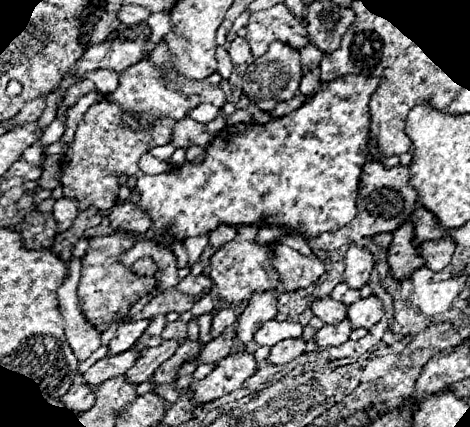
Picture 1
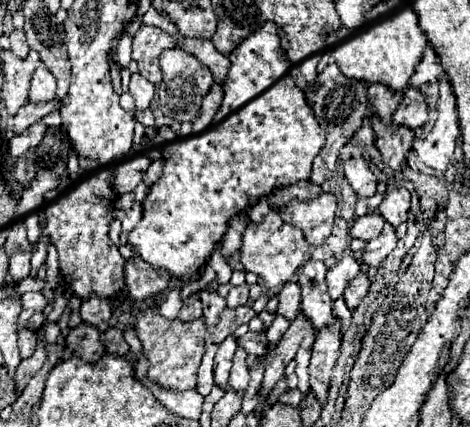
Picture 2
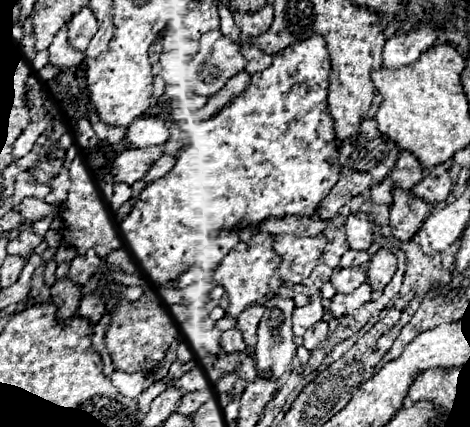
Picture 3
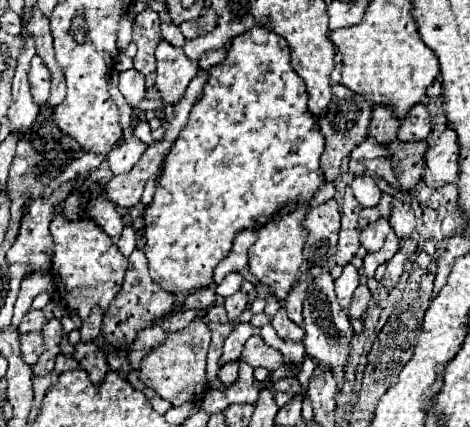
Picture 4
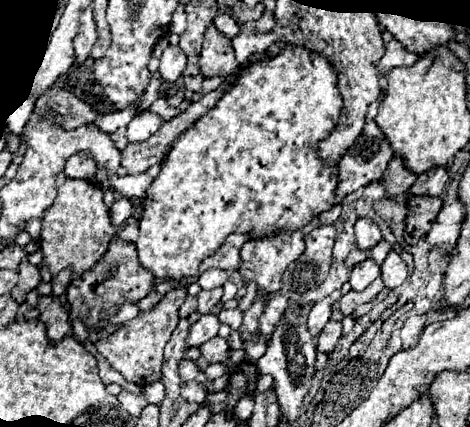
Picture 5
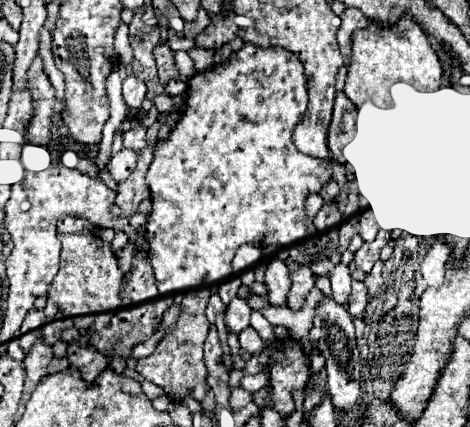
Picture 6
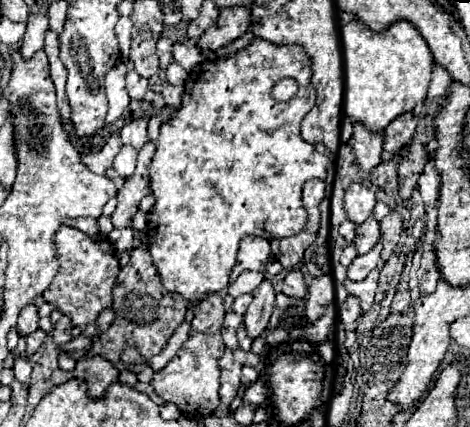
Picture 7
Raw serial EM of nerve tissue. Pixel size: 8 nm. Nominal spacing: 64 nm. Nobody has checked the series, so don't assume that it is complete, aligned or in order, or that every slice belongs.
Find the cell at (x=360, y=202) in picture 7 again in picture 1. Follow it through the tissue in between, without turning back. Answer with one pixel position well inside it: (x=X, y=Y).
(x=359, y=261)

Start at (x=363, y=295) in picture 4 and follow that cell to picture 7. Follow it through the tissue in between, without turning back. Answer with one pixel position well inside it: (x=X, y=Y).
(x=350, y=312)

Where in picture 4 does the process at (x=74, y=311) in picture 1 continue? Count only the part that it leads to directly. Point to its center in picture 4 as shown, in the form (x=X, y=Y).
(x=178, y=415)

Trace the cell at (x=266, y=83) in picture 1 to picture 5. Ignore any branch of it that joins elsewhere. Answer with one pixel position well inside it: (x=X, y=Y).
(x=217, y=59)

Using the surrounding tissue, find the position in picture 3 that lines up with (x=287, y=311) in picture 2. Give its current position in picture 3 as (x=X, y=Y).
(x=243, y=331)

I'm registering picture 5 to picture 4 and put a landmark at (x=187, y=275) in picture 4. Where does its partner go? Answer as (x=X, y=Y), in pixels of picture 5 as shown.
(x=171, y=259)

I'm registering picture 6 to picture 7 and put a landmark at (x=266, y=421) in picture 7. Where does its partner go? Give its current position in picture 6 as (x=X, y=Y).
(x=255, y=416)

